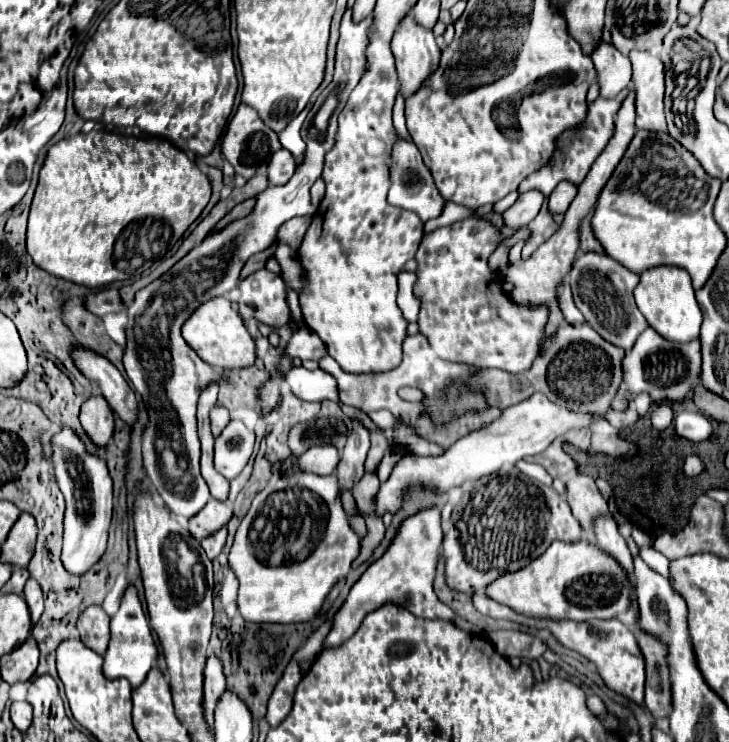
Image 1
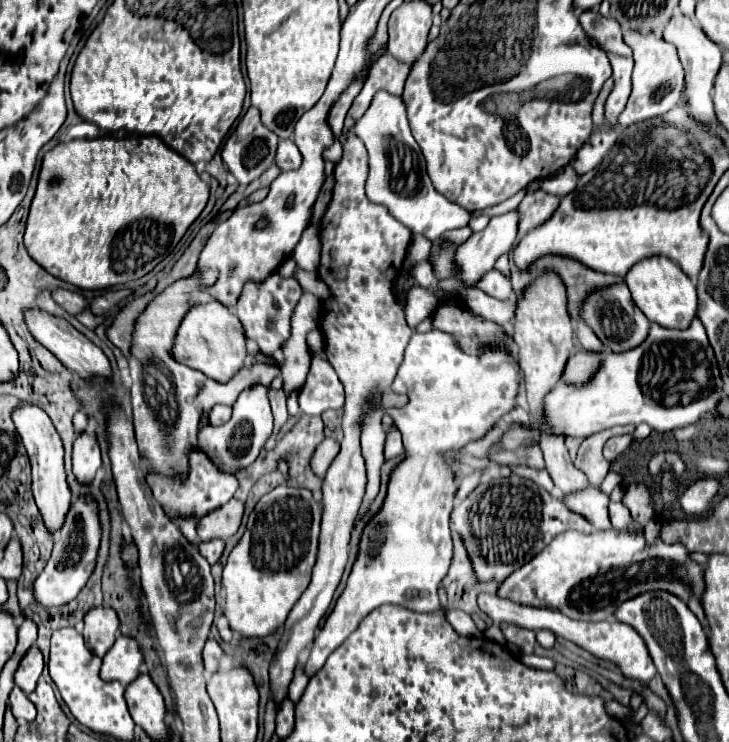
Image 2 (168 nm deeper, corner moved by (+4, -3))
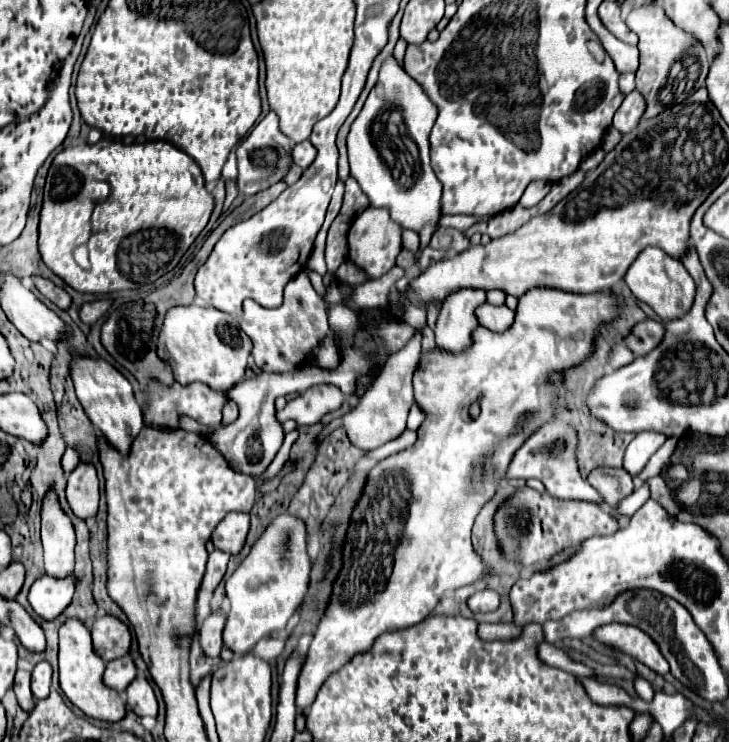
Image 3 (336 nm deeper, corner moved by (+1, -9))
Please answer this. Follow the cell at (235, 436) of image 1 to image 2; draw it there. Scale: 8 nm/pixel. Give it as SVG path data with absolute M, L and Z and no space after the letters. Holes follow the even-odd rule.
M252 386L244 390L232 406L232 418L222 426L204 426L198 434L198 448L208 454L218 470L234 474L252 464L268 436L272 434L272 412L266 396L266 386Z

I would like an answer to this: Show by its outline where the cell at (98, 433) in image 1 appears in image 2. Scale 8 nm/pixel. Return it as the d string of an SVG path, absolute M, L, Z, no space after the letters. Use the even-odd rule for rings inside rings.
M80 432L74 442L74 452L72 452L72 464L74 464L74 474L80 482L90 482L100 468L100 446L96 440L94 432Z

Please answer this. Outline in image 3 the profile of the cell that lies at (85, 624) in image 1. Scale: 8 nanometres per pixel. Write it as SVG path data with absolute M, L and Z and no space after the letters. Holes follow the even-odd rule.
M101 616L101 618L97 618L93 628L91 628L91 636L93 636L95 652L105 662L121 658L121 656L125 656L129 652L131 632L115 616Z

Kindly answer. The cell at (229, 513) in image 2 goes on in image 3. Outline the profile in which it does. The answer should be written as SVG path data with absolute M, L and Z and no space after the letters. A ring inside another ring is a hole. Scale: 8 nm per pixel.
M229 514L217 528L215 528L215 534L213 534L213 544L227 552L227 554L239 554L243 544L245 544L245 538L247 538L247 532L249 532L249 514Z

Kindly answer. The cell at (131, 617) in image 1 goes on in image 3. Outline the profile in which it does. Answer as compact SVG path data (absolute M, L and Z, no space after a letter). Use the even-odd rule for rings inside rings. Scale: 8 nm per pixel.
M127 654L123 658L107 662L107 668L103 674L103 684L109 686L111 690L123 692L131 684L131 680L135 678L135 674L137 674L137 668L135 668L131 656Z

